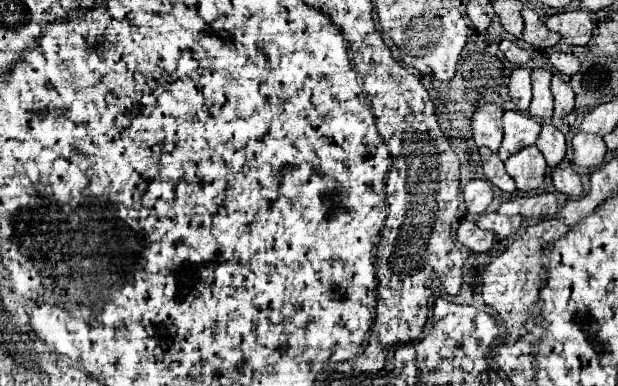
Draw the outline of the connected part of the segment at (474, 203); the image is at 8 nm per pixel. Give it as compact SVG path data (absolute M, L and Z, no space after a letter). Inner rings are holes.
M473 179L463 189L463 199L469 213L485 213L493 201L493 189L487 179Z

